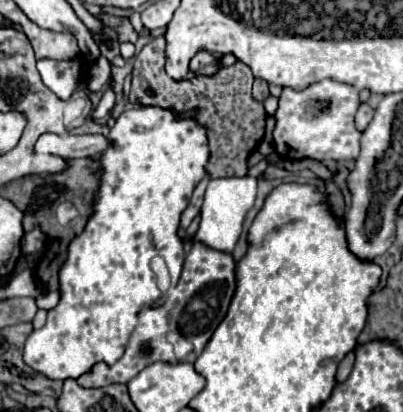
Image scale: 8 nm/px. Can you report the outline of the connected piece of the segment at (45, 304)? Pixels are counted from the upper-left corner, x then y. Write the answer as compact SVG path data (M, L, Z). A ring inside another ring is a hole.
M46 291L40 297L36 297L36 303L38 303L40 309L50 311L50 309L54 309L58 305L58 299L60 299L60 293L58 291Z

